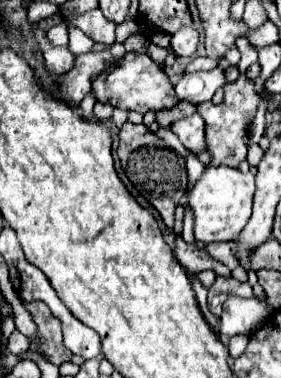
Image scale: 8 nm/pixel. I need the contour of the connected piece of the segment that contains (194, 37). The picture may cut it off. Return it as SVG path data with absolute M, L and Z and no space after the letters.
M183 26L171 36L171 46L177 56L191 56L197 50L199 32L193 26Z

